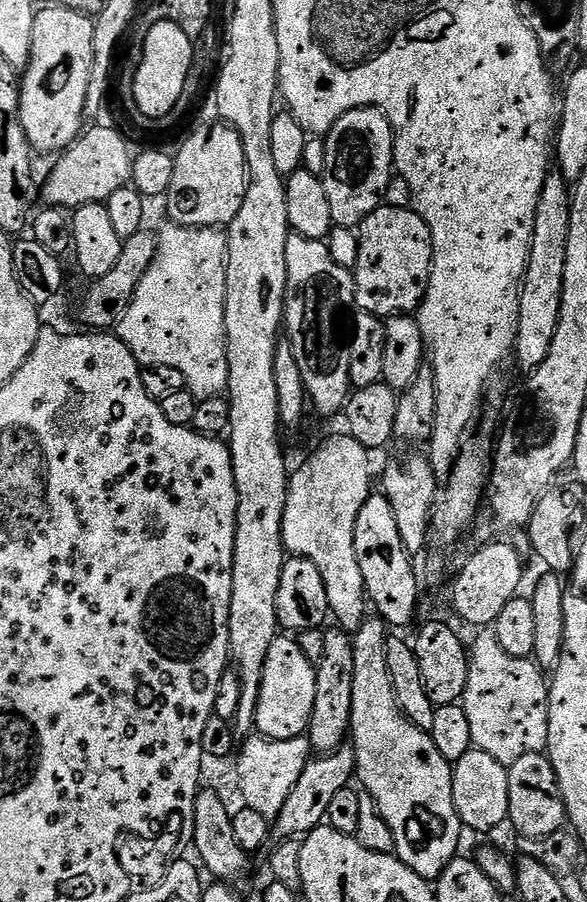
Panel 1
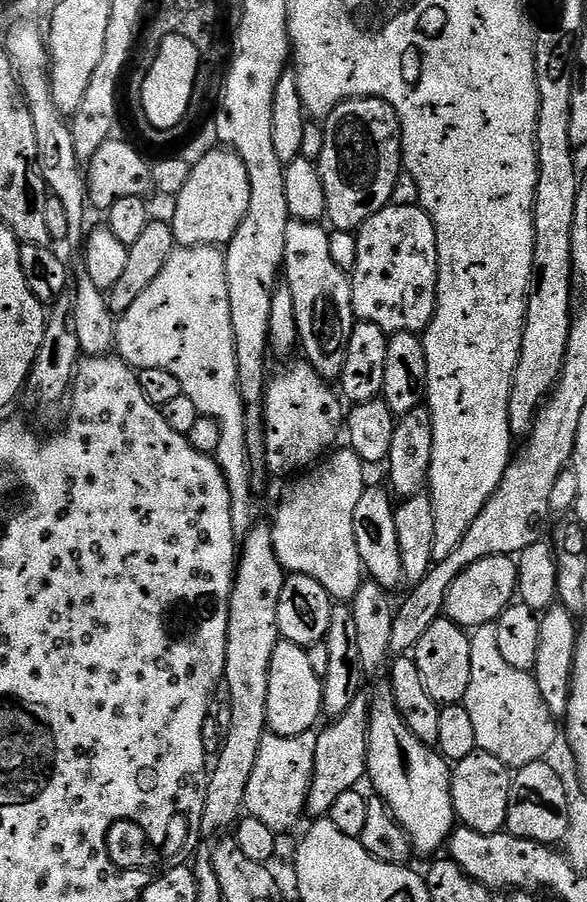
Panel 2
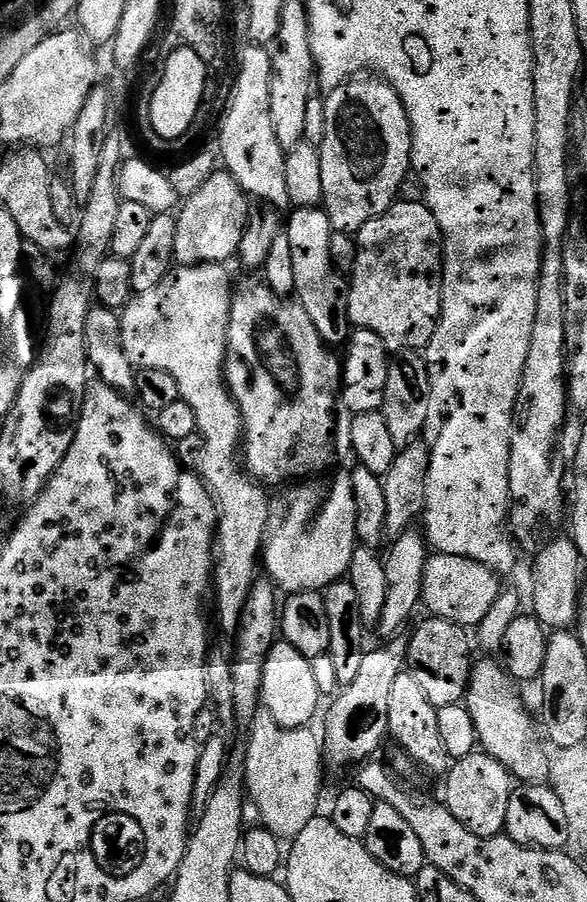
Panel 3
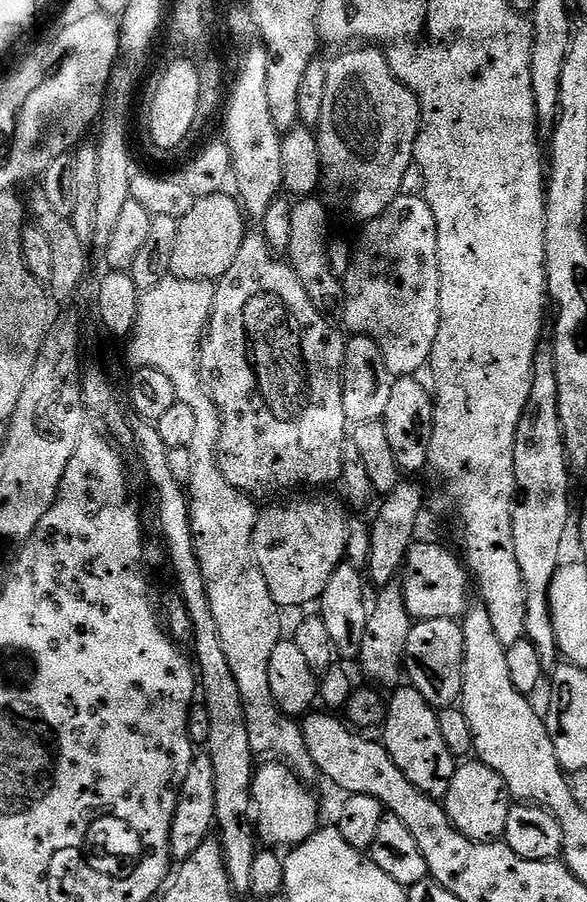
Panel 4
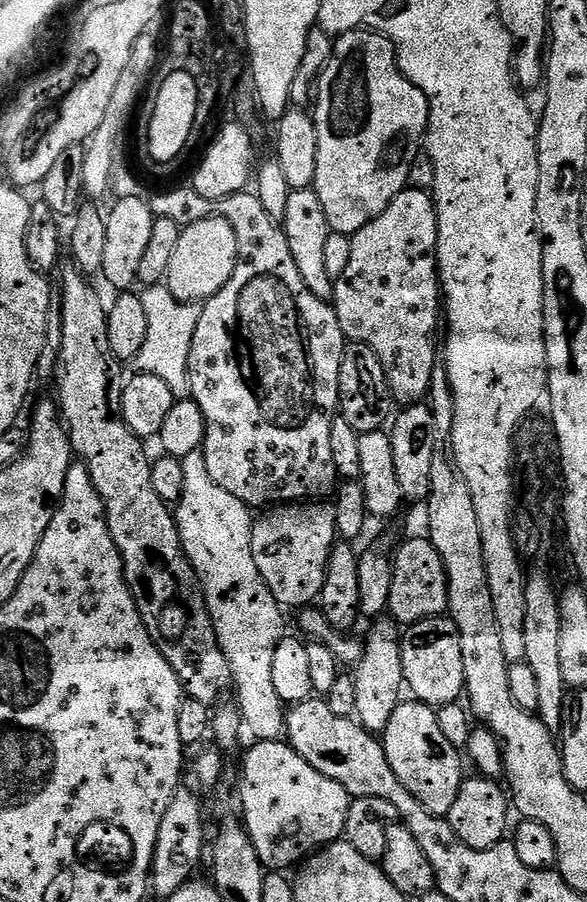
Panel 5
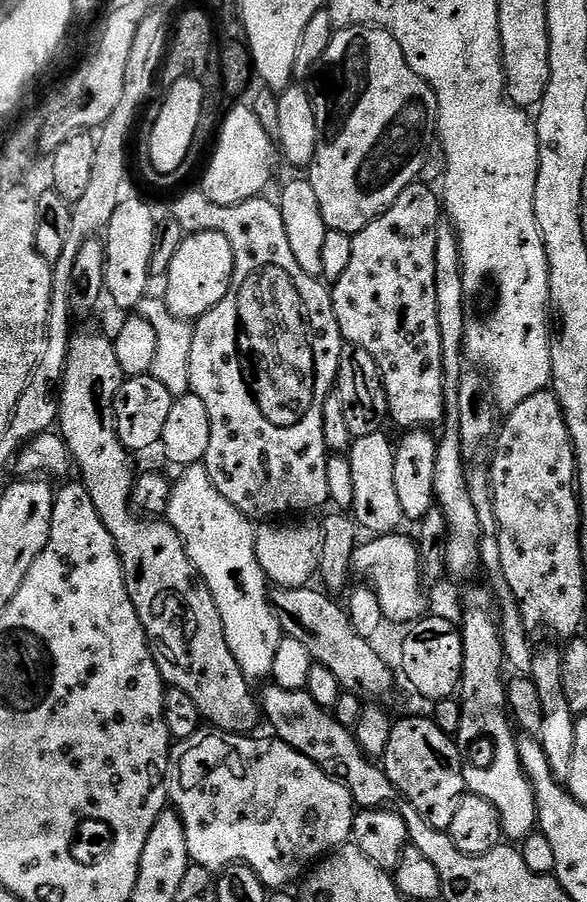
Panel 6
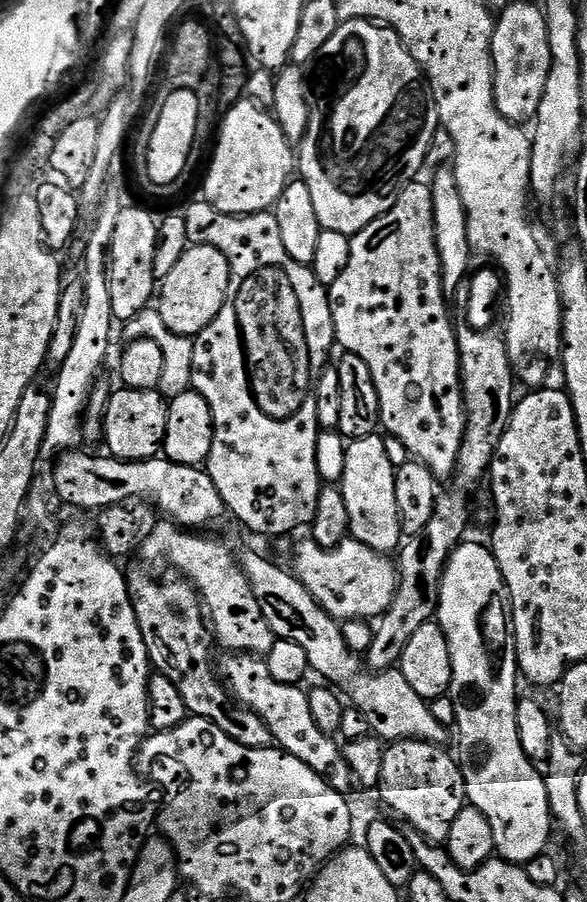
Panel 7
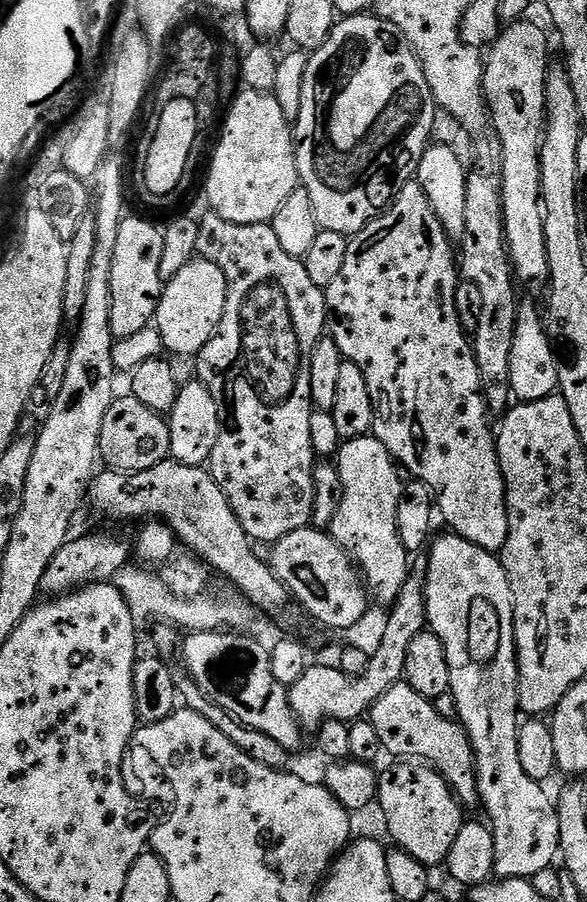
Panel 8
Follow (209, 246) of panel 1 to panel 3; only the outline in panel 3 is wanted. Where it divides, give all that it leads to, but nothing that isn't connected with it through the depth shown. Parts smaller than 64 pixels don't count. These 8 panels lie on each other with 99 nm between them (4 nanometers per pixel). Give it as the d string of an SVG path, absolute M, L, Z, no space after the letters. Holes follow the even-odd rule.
M190 264L187 266L173 267L168 273L168 277L162 282L158 282L158 286L149 292L138 292L133 295L132 299L119 313L122 328L122 343L125 346L125 354L136 370L141 368L149 368L150 370L166 370L166 374L171 374L174 382L178 382L178 390L180 398L187 400L190 406L194 406L194 418L198 418L197 432L202 434L202 438L206 438L206 451L202 457L202 466L198 469L198 475L208 488L208 493L212 495L213 502L216 503L216 538L214 541L214 604L216 600L216 616L220 619L220 628L229 634L235 634L240 630L240 619L246 610L246 602L250 598L250 590L256 585L258 579L258 565L262 560L262 549L264 547L264 535L266 534L266 522L268 521L268 506L270 496L267 496L265 489L257 484L251 476L248 475L242 463L242 441L244 438L244 420L240 416L238 406L234 402L234 398L226 390L221 391L220 408L216 408L216 380L218 384L218 374L224 371L224 359L228 353L228 323L230 322L230 310L232 309L232 298L234 295L234 287L232 288L232 280L228 277L227 267L224 264Z

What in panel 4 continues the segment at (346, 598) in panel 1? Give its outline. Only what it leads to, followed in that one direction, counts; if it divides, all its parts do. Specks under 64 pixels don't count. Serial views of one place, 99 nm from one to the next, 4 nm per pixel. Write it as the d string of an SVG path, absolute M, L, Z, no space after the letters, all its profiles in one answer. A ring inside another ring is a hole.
M304 494L301 500L288 500L285 504L276 504L259 513L256 518L256 529L252 539L252 553L256 556L256 565L270 586L270 594L276 607L281 610L300 608L303 604L315 605L320 595L326 590L326 582L334 574L339 564L345 563L348 551L348 526L350 516L344 513L345 505L332 496L324 494Z

